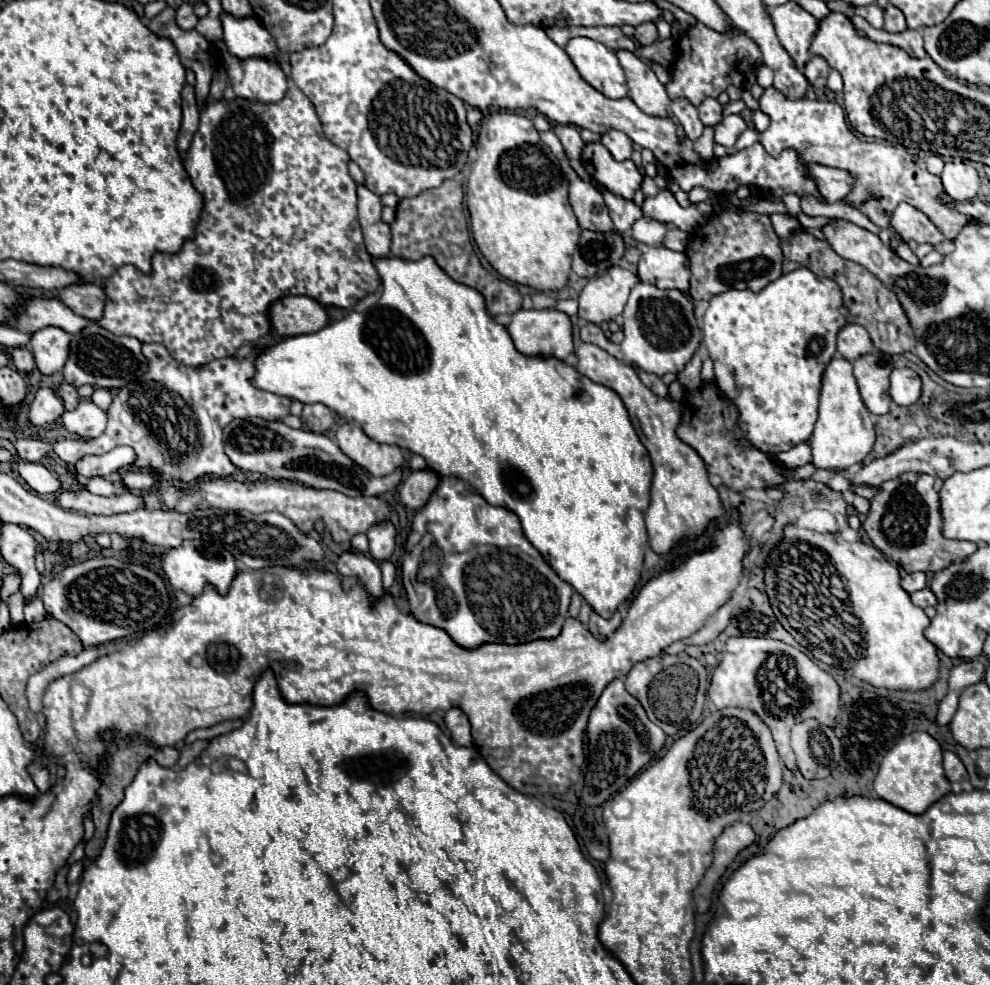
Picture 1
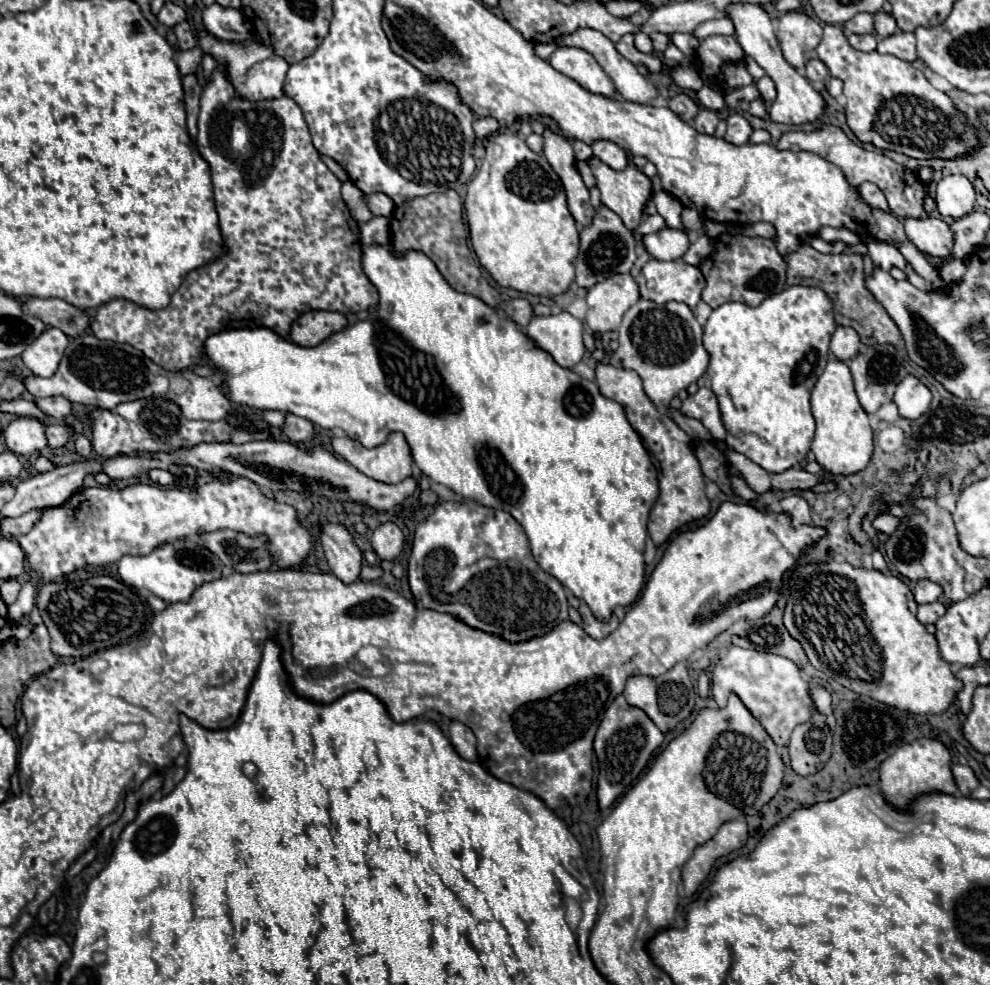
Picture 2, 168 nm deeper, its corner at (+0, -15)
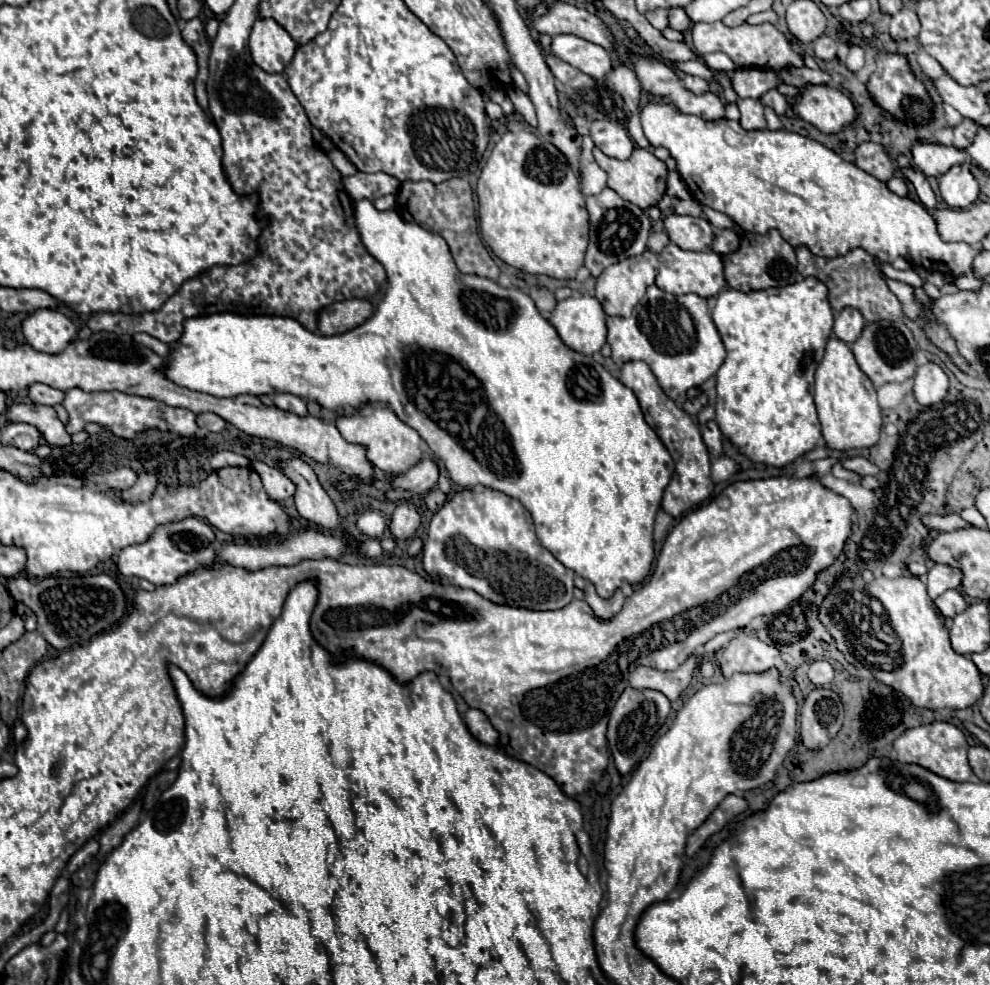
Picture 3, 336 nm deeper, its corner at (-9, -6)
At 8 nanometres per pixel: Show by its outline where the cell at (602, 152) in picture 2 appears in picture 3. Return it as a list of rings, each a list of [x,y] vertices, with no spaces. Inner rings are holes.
[[[596,119],[590,125],[590,137],[594,145],[608,157],[628,159],[632,155],[634,143],[628,135],[626,125],[614,123],[610,119]]]

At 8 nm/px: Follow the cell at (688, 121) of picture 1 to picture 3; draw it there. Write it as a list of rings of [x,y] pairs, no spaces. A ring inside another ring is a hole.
[[[684,75],[684,77],[682,77],[682,83],[684,83],[686,89],[690,89],[690,91],[696,93],[696,95],[708,91],[708,81],[704,81],[704,79],[700,79],[700,77],[694,77],[694,75]]]

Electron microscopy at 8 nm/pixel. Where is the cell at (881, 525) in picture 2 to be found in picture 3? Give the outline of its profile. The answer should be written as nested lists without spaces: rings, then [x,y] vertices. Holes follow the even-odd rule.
[[[924,515],[924,523],[938,531],[956,531],[962,527],[972,527],[968,521],[964,521],[960,515]]]

